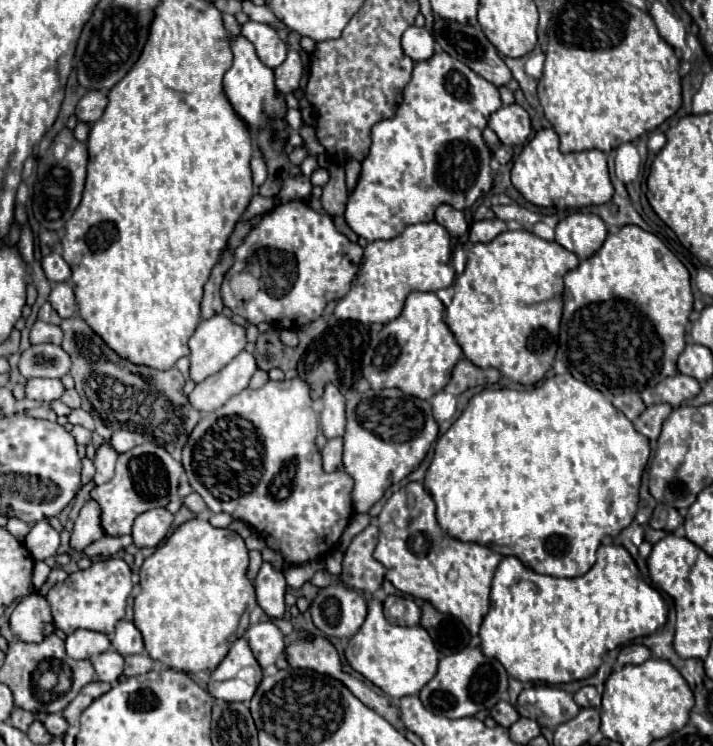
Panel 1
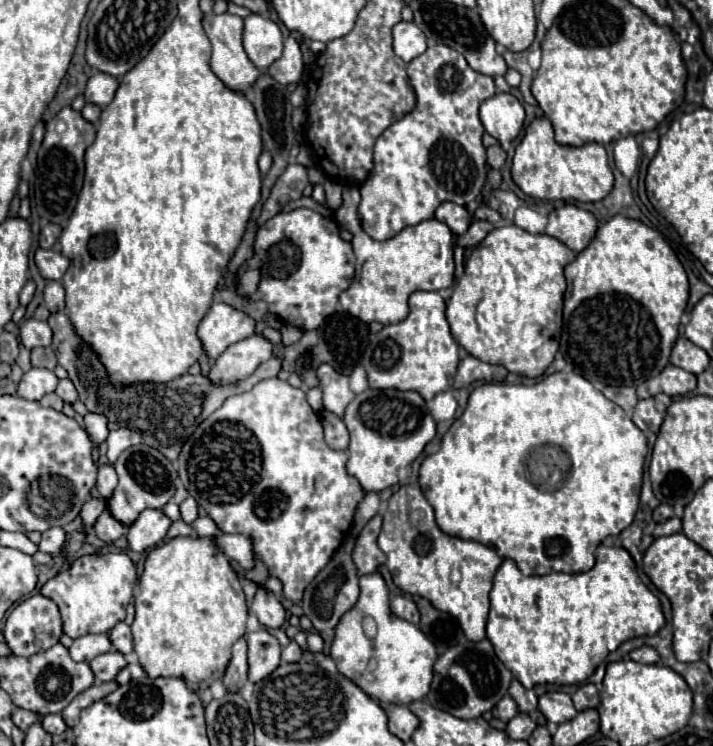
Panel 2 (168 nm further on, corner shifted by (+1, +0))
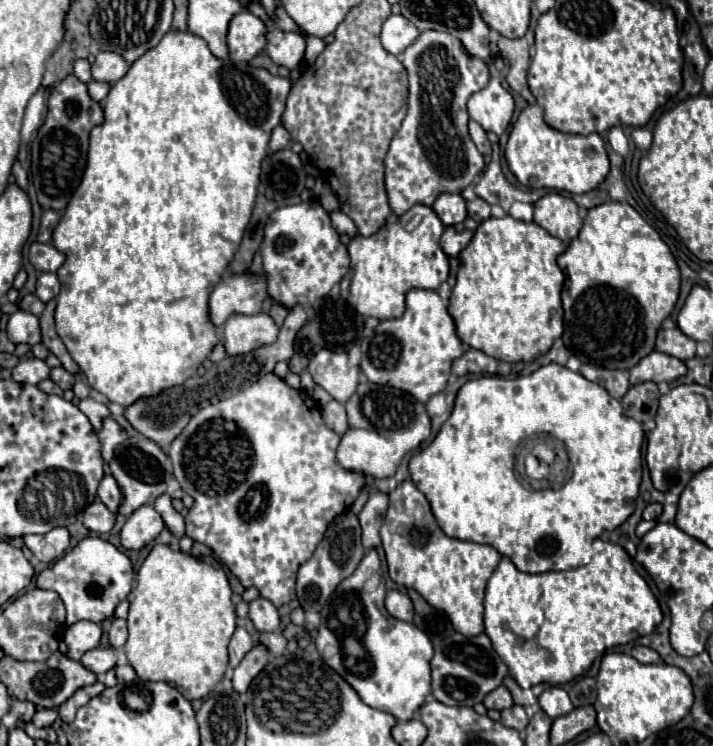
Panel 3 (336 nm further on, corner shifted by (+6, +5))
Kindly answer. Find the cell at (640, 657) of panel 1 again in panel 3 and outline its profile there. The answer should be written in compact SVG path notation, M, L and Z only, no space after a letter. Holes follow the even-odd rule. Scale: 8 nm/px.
M635 645L631 649L631 655L639 661L639 663L659 663L661 657L657 651L653 651L651 647L645 647L645 645Z

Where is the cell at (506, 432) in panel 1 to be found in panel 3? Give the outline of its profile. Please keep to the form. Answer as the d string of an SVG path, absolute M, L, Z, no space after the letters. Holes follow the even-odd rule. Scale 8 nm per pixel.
M547 365L547 367L543 367L543 369L533 371L531 375L519 375L517 377L484 375L467 381L467 383L457 391L457 399L455 399L453 413L451 413L451 417L443 423L443 427L441 427L441 431L437 433L437 437L433 439L433 443L431 443L429 447L421 449L419 453L415 453L415 455L411 457L411 461L409 461L409 473L411 473L411 479L413 479L413 483L417 485L417 489L423 491L425 497L427 497L427 501L431 503L433 517L437 519L437 525L443 529L445 535L455 537L455 539L463 539L463 541L473 541L473 543L491 545L491 547L495 547L501 555L509 557L509 559L515 563L515 567L517 567L519 571L525 571L525 573L545 573L545 571L575 569L575 567L588 564L593 557L590 551L591 543L593 543L603 531L613 531L613 529L617 529L617 527L635 511L635 499L637 499L639 483L641 483L641 445L643 445L643 427L641 427L641 423L638 423L635 419L631 419L631 417L627 417L627 415L623 413L621 403L619 403L617 399L613 399L601 385L597 385L597 383L585 379L583 375L579 375L579 373L575 373L575 371L567 369L567 367L561 367L561 365ZM537 445L547 445L549 449L550 447L567 447L567 449L569 449L569 457L575 457L575 463L569 460L567 450L565 450L565 452L561 451L555 459L555 465L552 467L552 471L557 480L550 480L550 471L545 479L531 479L531 477L527 475L527 469L525 469L525 459L527 459L527 455L533 451L533 447L537 447Z

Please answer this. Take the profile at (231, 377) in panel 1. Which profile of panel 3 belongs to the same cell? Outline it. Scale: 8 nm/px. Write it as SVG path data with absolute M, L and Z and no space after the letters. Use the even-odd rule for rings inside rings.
M269 313L257 315L231 315L225 321L223 343L229 355L249 353L257 347L269 345L277 339L277 325Z

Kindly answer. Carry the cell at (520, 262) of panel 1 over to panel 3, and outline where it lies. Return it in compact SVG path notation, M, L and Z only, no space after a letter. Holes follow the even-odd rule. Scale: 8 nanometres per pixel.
M505 215L503 219L485 219L477 227L473 241L459 253L461 265L449 301L449 315L455 321L457 337L473 349L485 351L489 357L507 363L531 361L533 357L547 353L553 341L563 333L561 289L565 275L557 267L557 255L561 251L565 251L565 243L533 221L523 223L511 215Z

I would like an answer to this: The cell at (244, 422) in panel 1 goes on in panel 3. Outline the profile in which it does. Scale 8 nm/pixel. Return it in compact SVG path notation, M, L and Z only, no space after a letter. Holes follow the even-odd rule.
M269 373L265 377L261 377L257 383L253 383L251 387L247 387L245 391L229 397L229 399L223 399L223 401L217 401L215 405L209 405L205 409L199 409L191 421L187 423L187 427L173 439L173 443L169 445L169 457L173 461L173 473L175 473L175 479L179 481L181 489L185 493L189 493L193 497L193 507L189 509L187 517L185 517L185 535L191 537L195 543L203 543L207 545L225 565L227 569L241 581L241 585L245 589L249 587L255 587L259 591L261 597L269 599L273 605L285 605L285 603L291 603L295 599L295 579L297 579L297 569L311 559L317 543L321 543L321 535L325 533L325 527L345 509L351 507L351 503L357 499L359 491L363 489L365 485L365 477L363 475L357 475L357 473L349 473L345 471L337 459L335 459L335 449L337 449L337 443L341 441L341 437L331 431L323 417L321 417L321 409L317 405L317 401L313 401L311 397L307 397L305 391L297 391L297 389L291 389L283 379L279 379L275 373Z

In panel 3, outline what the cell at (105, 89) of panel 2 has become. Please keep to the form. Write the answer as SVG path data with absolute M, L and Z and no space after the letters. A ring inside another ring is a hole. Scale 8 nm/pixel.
M101 51L95 57L93 67L91 67L93 79L95 81L107 81L107 83L119 81L127 71L129 71L127 61L121 55L113 53L113 51Z

